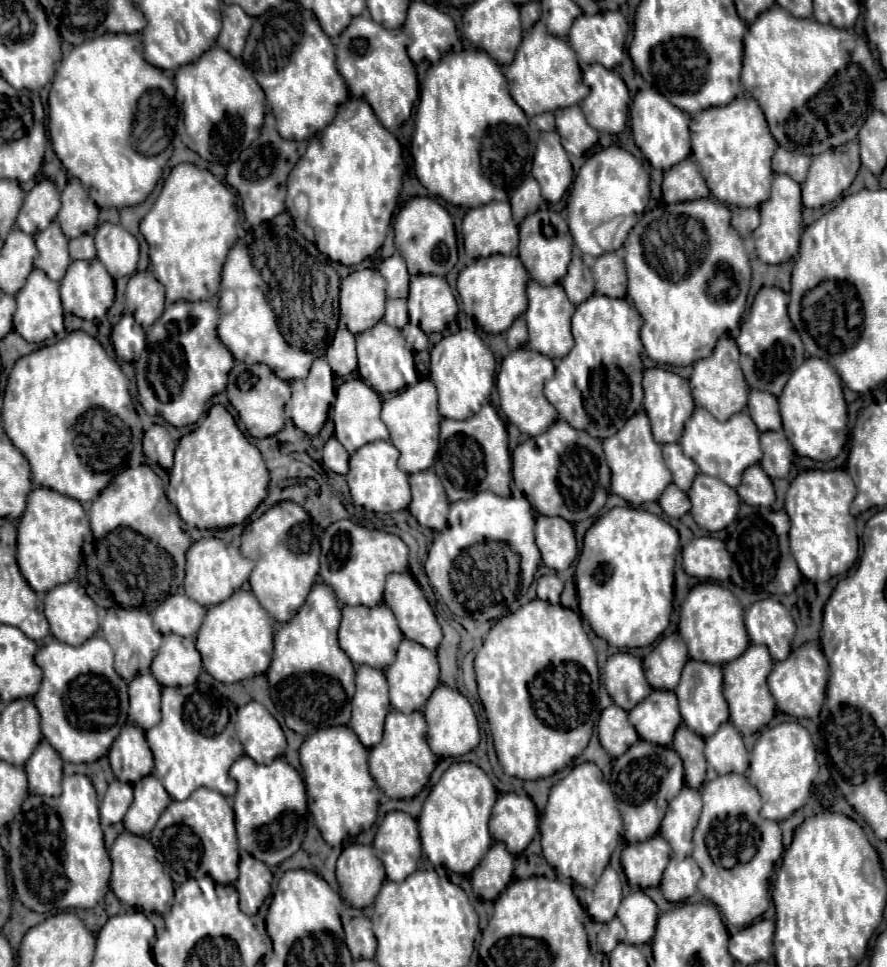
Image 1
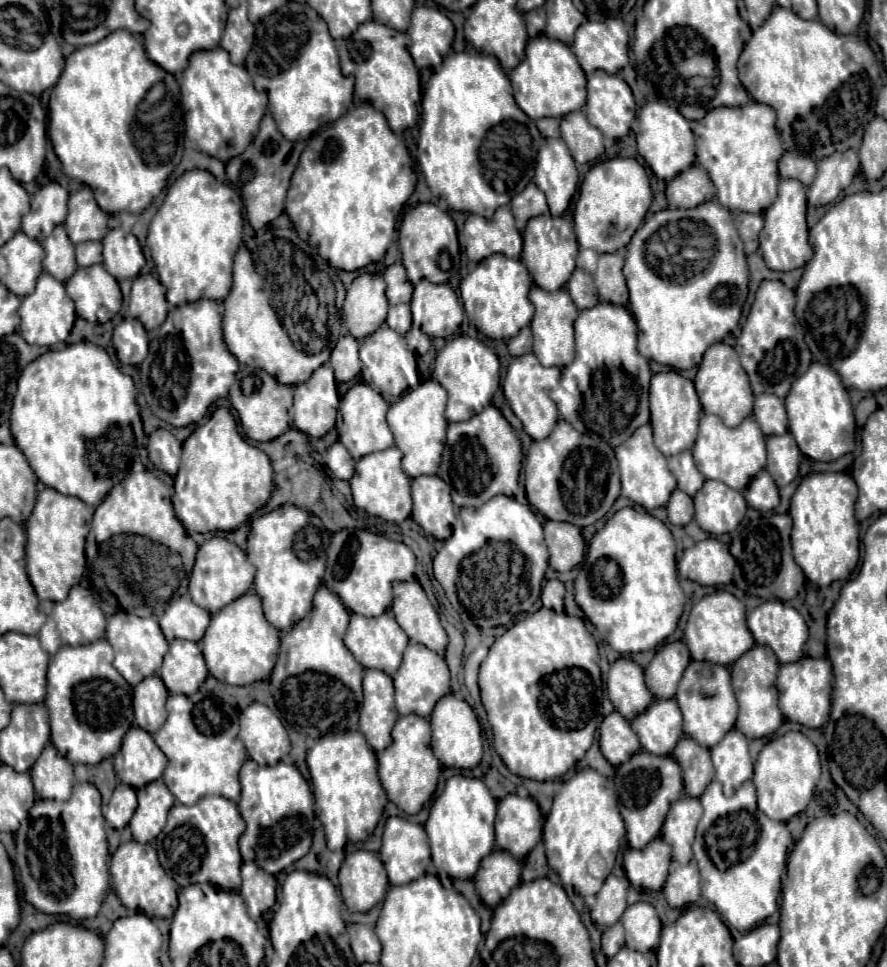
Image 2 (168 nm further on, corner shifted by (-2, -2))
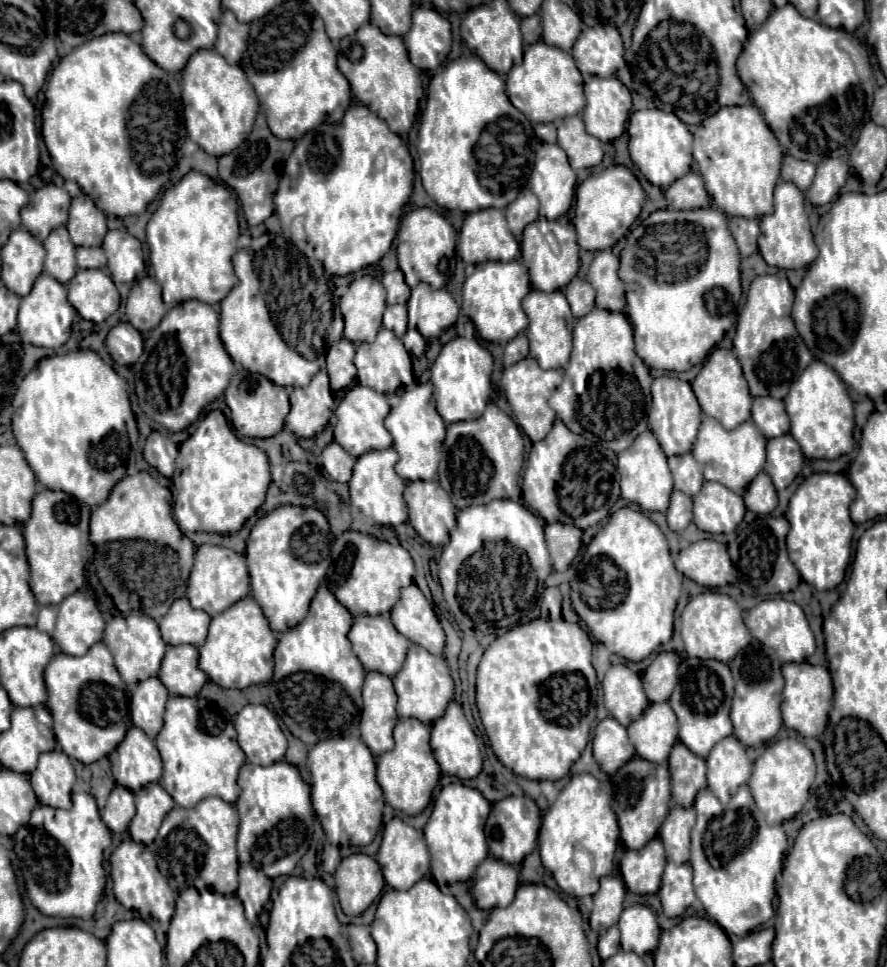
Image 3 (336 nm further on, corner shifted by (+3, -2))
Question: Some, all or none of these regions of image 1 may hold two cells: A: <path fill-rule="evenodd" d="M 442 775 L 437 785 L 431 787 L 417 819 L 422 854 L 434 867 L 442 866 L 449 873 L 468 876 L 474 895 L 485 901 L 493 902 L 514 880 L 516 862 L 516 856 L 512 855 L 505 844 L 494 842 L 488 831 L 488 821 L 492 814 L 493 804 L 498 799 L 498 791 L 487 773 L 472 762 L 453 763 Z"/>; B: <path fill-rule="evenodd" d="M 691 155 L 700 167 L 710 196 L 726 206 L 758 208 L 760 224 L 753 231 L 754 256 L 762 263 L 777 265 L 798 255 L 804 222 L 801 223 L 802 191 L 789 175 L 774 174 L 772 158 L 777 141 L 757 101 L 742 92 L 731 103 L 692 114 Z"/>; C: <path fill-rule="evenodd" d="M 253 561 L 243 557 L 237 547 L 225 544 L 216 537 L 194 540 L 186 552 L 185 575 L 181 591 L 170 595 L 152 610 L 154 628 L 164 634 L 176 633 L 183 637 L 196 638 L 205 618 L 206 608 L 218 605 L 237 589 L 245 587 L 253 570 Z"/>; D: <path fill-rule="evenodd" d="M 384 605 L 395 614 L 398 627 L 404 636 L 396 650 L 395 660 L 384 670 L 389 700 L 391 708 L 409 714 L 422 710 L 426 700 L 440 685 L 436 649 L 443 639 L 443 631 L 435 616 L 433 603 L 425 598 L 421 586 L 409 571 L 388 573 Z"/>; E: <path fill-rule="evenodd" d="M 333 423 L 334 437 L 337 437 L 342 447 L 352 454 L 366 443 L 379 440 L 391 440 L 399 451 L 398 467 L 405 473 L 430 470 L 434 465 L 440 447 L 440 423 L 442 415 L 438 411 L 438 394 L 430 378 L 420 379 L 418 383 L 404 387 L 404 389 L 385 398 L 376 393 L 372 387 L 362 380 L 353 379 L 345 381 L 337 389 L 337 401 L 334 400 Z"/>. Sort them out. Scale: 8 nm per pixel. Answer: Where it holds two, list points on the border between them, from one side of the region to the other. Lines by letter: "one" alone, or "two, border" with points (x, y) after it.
A: two, border (493, 841), (481, 859), (469, 876)
B: two, border (774, 174), (771, 178), (769, 198), (757, 207)
C: two, border (181, 591), (194, 600), (206, 607)
D: two, border (404, 638), (415, 640), (435, 651)
E: two, border (383, 398), (379, 415), (389, 431), (390, 439)

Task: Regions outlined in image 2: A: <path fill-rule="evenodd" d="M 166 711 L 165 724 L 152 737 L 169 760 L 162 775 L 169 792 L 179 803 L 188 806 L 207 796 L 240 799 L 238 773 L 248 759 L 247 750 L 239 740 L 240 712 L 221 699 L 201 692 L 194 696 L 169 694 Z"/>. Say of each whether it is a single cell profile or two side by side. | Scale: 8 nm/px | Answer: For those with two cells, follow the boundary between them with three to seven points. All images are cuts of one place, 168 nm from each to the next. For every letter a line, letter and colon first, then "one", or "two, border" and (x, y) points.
A: one

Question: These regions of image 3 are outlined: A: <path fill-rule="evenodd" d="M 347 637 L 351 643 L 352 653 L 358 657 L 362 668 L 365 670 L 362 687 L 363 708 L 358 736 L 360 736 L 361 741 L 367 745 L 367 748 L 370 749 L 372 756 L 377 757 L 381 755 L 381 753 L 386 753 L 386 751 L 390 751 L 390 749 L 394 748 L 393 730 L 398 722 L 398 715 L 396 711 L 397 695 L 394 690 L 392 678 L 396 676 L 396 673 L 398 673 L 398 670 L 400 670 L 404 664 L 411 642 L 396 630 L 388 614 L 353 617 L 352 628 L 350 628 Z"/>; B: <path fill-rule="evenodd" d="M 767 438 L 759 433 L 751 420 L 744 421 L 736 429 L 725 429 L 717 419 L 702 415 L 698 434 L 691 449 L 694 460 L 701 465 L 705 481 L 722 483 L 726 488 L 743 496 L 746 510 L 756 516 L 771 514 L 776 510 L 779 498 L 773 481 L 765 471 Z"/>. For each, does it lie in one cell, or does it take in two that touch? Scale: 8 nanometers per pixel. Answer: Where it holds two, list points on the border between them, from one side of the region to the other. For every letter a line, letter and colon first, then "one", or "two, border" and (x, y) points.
A: two, border (365, 672), (374, 670), (386, 674), (391, 679)
B: two, border (762, 471), (747, 485), (743, 495)

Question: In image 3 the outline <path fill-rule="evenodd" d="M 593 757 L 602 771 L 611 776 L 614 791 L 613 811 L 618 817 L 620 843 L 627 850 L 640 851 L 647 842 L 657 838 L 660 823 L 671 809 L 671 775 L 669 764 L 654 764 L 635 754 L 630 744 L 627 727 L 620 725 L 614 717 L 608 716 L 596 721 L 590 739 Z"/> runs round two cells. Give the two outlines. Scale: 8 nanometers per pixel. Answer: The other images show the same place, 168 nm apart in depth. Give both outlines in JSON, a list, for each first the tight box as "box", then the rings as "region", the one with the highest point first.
[{"box":[590,716,636,776],"region":[[[612,716],[596,721],[590,742],[594,759],[608,776],[617,773],[618,769],[636,756],[627,727],[620,725]]]},{"box":[611,755,671,851],"region":[[[636,755],[611,775],[611,787],[614,791],[613,811],[618,817],[620,843],[627,850],[640,851],[647,842],[657,838],[660,823],[664,822],[668,809],[671,809],[669,764],[654,764]]]}]

